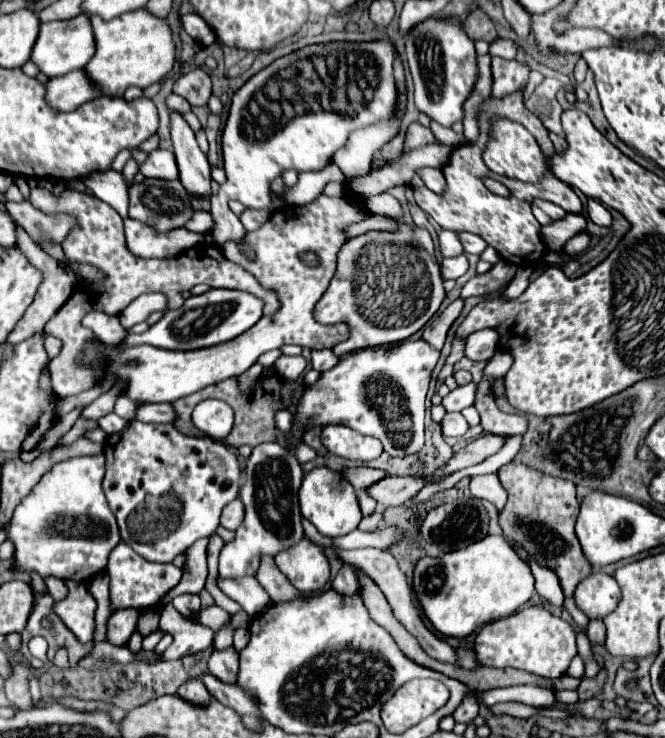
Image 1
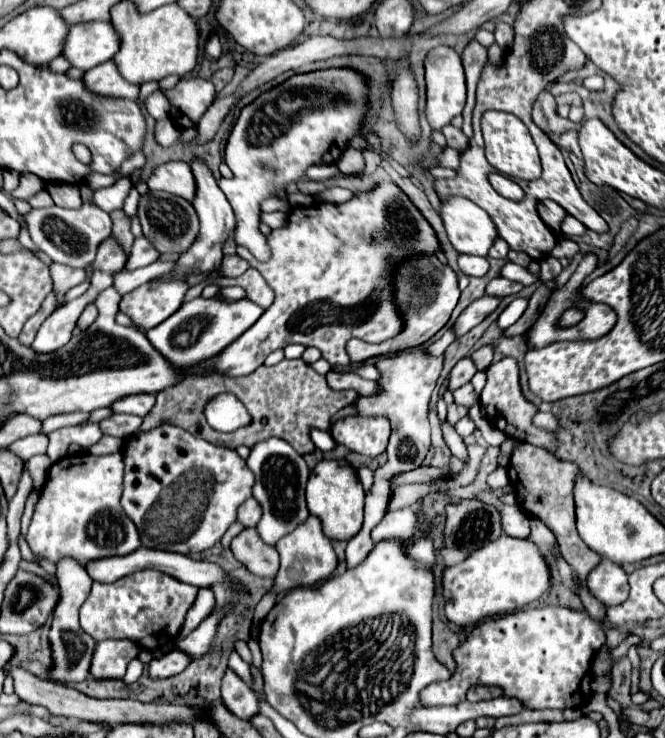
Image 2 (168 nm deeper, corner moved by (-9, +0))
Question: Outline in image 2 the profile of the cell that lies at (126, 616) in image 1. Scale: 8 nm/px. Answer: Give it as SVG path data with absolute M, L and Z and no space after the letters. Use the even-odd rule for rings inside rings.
M98 642L94 648L90 676L96 680L122 680L126 674L126 666L140 652L132 642Z

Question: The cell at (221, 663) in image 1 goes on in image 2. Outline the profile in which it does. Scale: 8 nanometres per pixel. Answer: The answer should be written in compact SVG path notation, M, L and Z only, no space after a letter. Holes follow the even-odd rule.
M228 670L228 674L222 680L222 702L234 716L242 720L250 720L260 712L258 700L232 670Z

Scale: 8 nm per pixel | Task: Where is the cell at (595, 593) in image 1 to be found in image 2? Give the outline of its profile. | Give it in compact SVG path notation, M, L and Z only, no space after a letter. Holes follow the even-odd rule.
M604 558L592 570L592 574L588 574L586 584L600 602L604 602L606 606L616 606L618 602L624 602L624 598L628 598L628 580L626 578L628 576L620 564Z

